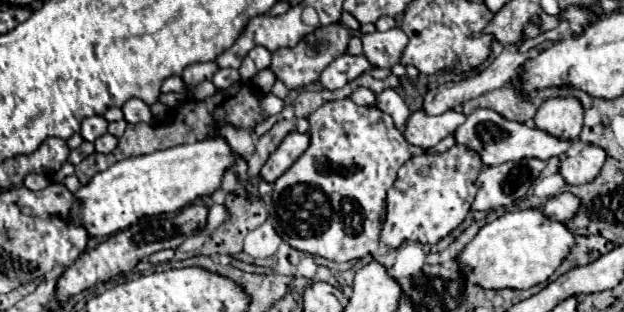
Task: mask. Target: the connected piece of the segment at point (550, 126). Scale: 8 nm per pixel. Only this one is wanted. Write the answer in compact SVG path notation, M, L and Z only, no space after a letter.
M550 97L540 105L534 121L554 137L576 139L584 121L582 101L578 97Z

